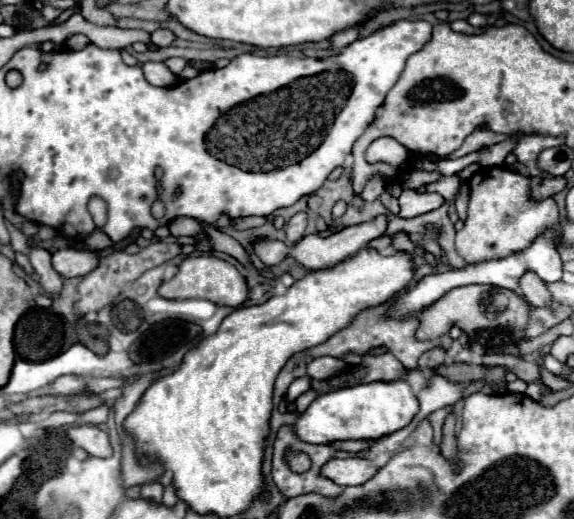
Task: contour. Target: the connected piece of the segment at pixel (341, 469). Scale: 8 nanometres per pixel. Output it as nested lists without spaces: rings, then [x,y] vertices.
[[[334,458],[326,462],[320,470],[320,476],[334,480],[338,486],[358,486],[370,480],[376,474],[376,468],[370,460],[364,458]]]

